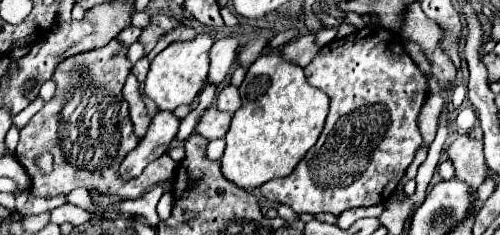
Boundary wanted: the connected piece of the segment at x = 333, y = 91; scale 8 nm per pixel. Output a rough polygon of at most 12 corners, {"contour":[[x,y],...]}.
{"contour":[[373,24],[305,76],[331,100],[315,146],[263,198],[383,204],[423,144],[425,74]]}

